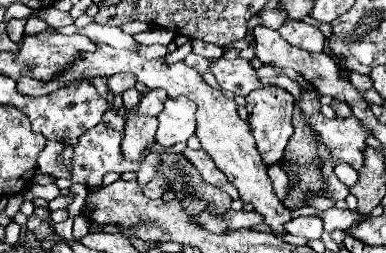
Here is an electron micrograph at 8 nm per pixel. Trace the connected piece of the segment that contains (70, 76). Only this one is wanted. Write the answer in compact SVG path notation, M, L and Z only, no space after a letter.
M96 42L96 52L84 52L82 56L78 56L78 60L74 60L74 64L66 70L62 70L54 80L50 82L40 82L34 78L26 78L22 76L18 80L18 90L22 90L28 96L44 96L50 94L58 88L62 88L68 82L74 82L78 78L94 78L94 76L102 76L102 78L110 78L114 74L122 74L122 72L130 72L138 78L138 82L142 82L148 90L150 88L166 88L170 98L178 98L180 94L188 96L196 106L196 134L202 142L202 148L212 156L216 168L220 168L228 180L238 188L240 192L240 200L242 202L252 202L256 206L256 212L260 212L262 216L266 216L266 224L274 230L274 232L282 232L284 234L284 224L288 220L292 220L290 212L282 206L282 202L278 200L278 196L272 190L272 182L266 174L266 164L262 162L258 150L256 150L256 140L252 136L250 124L246 120L242 120L236 112L236 102L226 98L220 90L208 86L204 82L204 78L190 66L186 66L184 62L176 62L176 64L166 64L164 58L156 58L156 60L148 60L142 54L134 52L134 50L116 50L108 44Z

